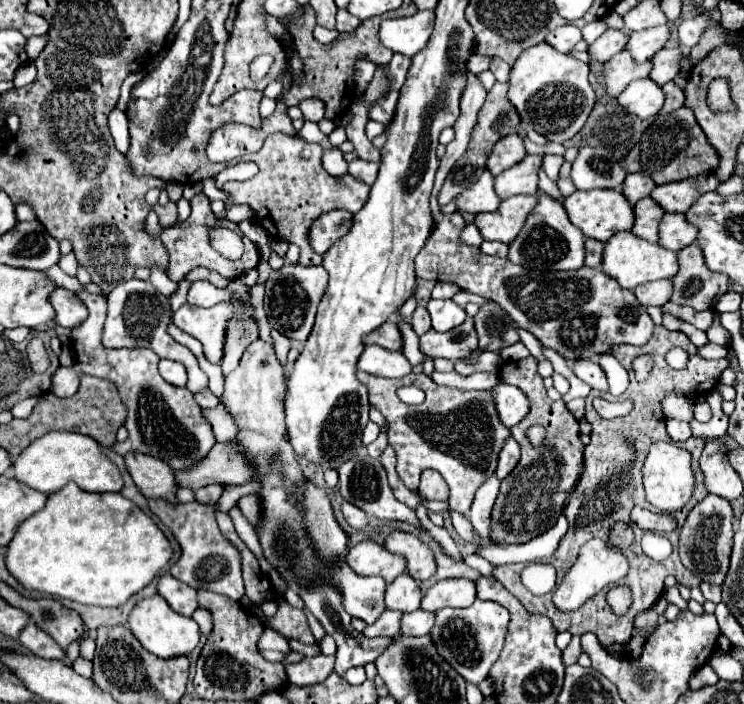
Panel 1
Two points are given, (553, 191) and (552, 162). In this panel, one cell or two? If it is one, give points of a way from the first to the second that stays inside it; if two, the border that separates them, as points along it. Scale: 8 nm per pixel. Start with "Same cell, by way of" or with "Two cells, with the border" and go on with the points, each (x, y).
Two cells, with the border (542, 164), (545, 169), (545, 172), (547, 173), (547, 176), (549, 176), (551, 180), (556, 182)

